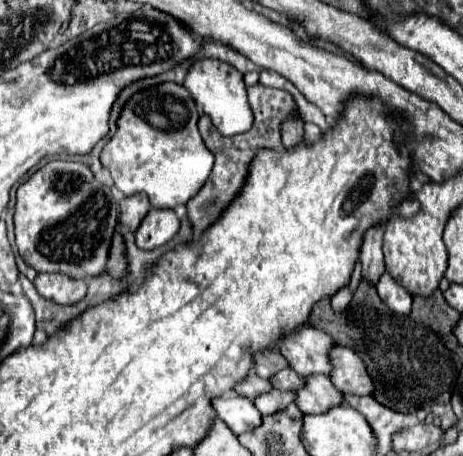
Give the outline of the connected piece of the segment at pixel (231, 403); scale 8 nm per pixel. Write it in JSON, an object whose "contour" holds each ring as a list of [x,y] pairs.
{"contour":[[[236,392],[224,394],[218,400],[214,400],[214,410],[234,434],[250,432],[262,424],[262,414],[254,408],[254,402],[238,396]]]}

